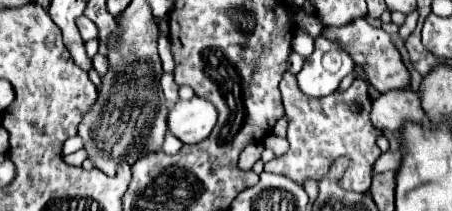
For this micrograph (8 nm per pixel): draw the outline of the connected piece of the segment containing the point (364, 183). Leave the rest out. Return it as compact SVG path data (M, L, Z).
M285 73L279 87L283 95L285 113L289 117L289 129L287 129L289 151L279 159L273 159L271 163L265 163L265 171L285 175L297 183L303 183L307 177L319 181L329 171L329 167L337 157L349 157L351 159L349 173L345 173L341 185L345 189L353 189L359 193L369 191L371 169L375 159L381 155L377 147L377 137L381 135L381 129L375 129L369 121L371 97L367 93L367 81L357 77L345 93L335 91L333 95L321 99L307 99L299 91L293 73Z

